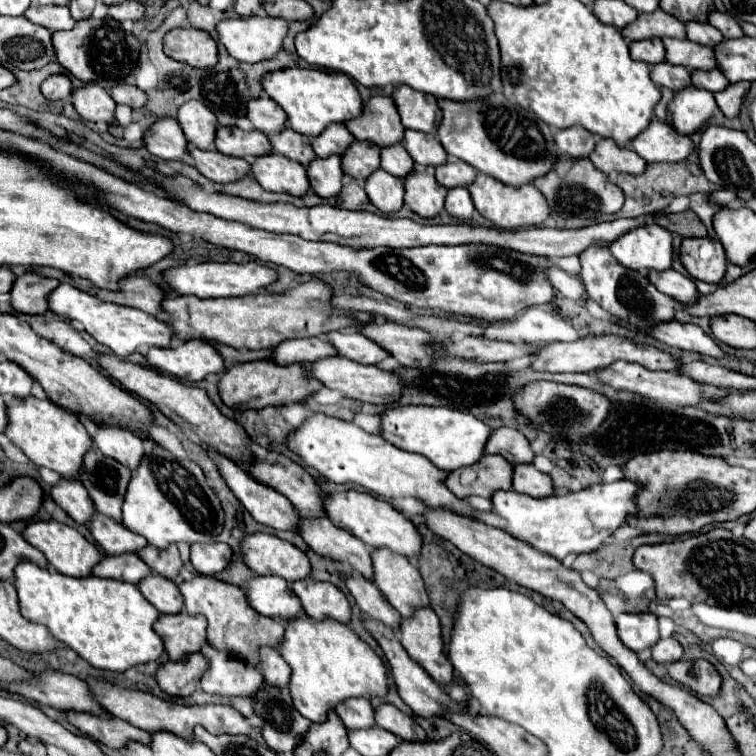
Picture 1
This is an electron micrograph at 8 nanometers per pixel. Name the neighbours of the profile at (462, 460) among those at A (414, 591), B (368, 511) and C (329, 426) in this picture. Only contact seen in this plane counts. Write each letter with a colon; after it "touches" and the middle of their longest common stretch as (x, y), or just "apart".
A: apart
B: apart
C: touches (413, 452)

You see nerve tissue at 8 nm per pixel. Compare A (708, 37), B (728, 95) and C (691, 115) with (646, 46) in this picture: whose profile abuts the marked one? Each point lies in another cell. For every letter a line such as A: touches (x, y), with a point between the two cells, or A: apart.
A: apart
B: apart
C: apart

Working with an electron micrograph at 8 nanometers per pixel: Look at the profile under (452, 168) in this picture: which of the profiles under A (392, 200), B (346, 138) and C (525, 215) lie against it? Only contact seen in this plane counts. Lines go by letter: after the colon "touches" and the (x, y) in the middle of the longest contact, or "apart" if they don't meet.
A: apart
B: apart
C: touches (472, 181)

